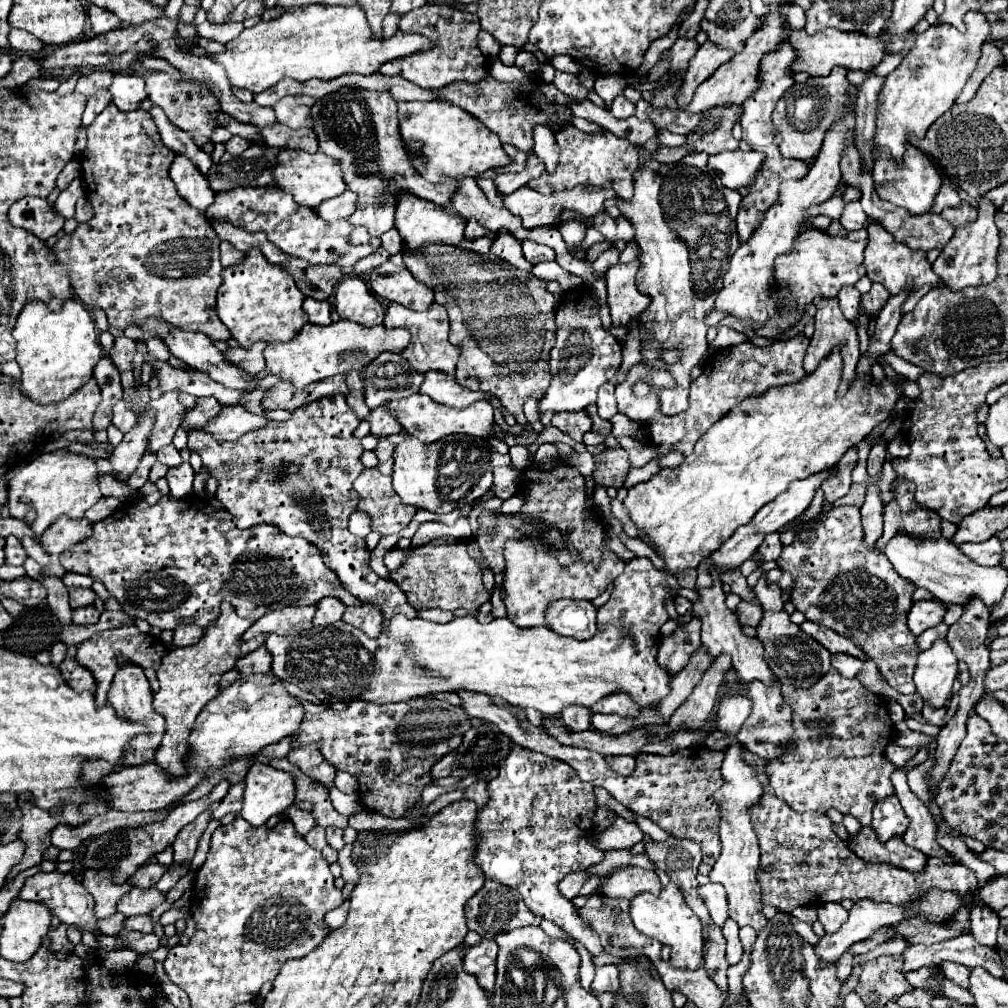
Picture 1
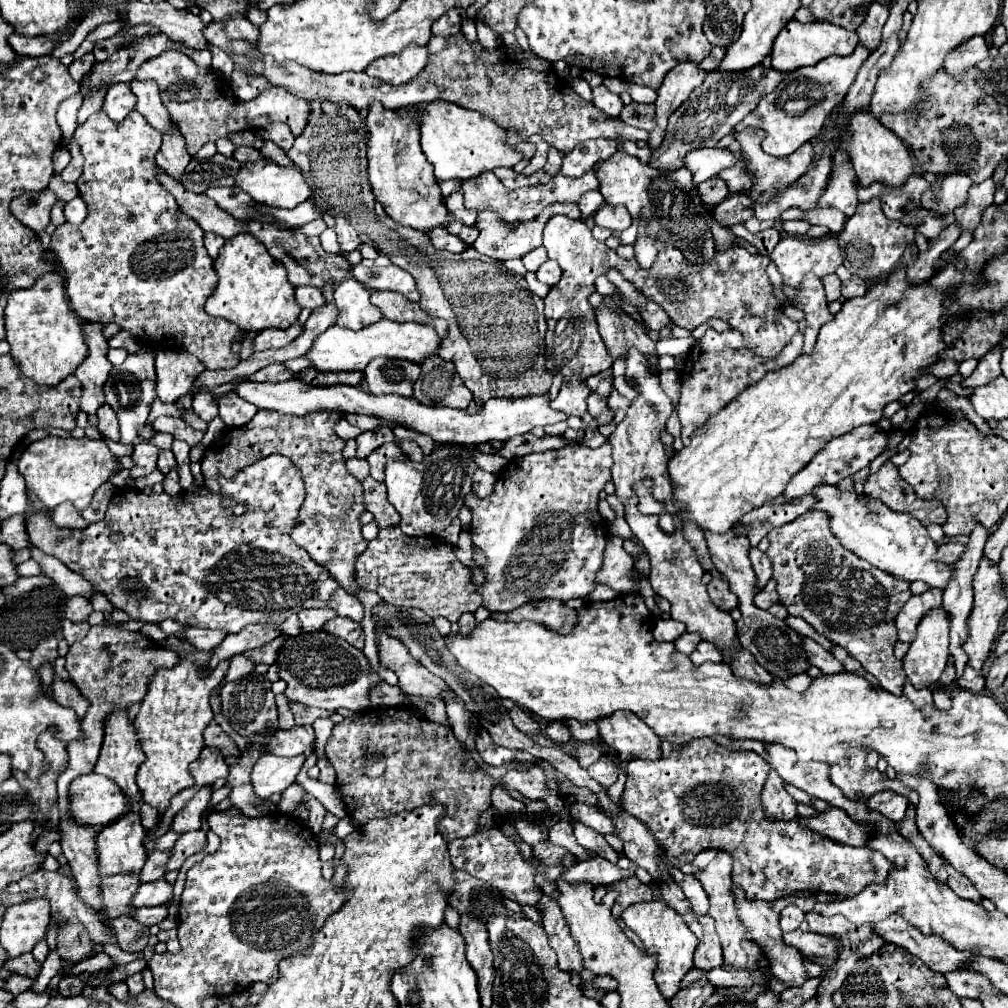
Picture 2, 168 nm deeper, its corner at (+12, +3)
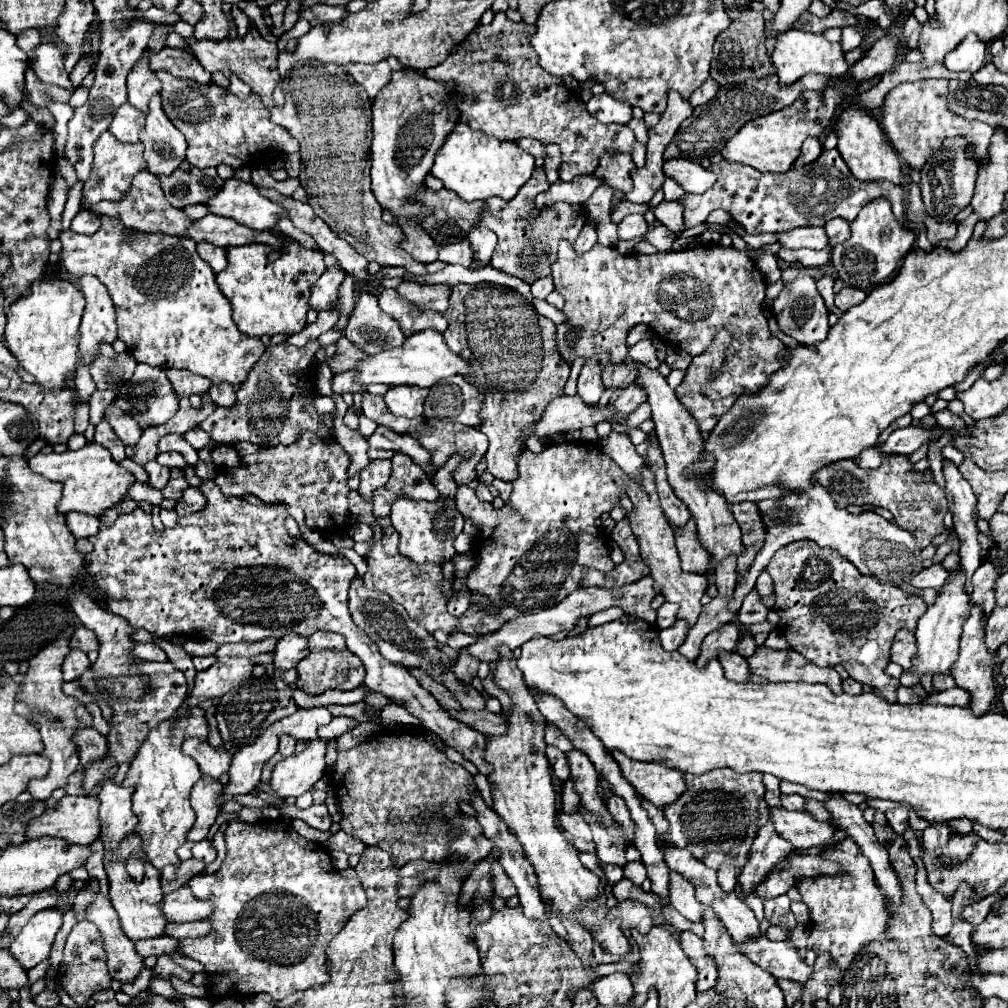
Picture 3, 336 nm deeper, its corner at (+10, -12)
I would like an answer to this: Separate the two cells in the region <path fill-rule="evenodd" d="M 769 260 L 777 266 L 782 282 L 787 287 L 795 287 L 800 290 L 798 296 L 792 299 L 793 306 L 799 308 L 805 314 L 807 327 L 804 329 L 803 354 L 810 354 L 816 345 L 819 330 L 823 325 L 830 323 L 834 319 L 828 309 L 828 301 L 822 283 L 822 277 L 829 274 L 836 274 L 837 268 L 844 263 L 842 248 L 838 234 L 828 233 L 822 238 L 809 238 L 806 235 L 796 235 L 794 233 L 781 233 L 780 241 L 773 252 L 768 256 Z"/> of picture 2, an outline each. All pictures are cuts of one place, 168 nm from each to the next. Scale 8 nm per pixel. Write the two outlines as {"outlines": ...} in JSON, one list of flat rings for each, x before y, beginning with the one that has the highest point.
{"outlines":[[[781,233,779,243,777,243,775,249,768,257,777,266,783,278,783,284,793,288,799,288,808,274,814,274,814,276,820,278,829,274,836,274,837,268,844,263,838,234,830,233,822,238,809,238,806,235,796,235,794,233]],[[808,274,798,288,800,293,792,299,793,306,799,308,805,314,807,327,804,329,803,354,810,354,816,345,819,330,823,325,834,319,828,309,828,301,822,283,822,278]]]}

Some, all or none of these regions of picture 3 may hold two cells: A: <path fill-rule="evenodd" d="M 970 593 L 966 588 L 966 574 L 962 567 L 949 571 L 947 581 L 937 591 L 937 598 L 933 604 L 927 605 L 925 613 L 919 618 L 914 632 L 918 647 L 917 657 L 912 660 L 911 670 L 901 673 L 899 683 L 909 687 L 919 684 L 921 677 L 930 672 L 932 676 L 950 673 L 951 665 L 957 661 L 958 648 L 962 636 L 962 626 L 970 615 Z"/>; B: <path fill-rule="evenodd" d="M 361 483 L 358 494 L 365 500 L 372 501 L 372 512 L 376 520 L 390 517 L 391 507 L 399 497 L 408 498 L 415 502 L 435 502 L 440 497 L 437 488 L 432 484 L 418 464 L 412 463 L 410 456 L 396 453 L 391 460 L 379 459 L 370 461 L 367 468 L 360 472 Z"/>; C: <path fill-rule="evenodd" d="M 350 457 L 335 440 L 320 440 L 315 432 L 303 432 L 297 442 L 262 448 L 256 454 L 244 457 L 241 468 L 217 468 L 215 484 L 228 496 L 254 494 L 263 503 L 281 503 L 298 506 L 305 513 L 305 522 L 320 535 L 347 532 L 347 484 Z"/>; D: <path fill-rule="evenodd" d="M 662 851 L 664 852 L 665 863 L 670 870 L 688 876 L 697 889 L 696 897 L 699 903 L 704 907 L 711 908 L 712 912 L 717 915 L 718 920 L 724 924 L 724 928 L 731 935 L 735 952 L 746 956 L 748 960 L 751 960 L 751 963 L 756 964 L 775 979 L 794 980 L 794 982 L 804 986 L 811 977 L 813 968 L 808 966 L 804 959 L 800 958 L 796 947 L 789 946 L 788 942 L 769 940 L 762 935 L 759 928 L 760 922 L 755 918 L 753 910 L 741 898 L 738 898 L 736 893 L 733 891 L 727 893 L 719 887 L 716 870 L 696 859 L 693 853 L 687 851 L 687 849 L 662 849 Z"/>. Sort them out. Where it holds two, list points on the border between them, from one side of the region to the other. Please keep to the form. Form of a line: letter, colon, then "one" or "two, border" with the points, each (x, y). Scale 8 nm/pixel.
A: one
B: two, border (390, 460), (389, 478), (385, 485), (373, 494), (372, 500)
C: one
D: two, border (761, 935), (748, 937), (741, 942), (733, 941)

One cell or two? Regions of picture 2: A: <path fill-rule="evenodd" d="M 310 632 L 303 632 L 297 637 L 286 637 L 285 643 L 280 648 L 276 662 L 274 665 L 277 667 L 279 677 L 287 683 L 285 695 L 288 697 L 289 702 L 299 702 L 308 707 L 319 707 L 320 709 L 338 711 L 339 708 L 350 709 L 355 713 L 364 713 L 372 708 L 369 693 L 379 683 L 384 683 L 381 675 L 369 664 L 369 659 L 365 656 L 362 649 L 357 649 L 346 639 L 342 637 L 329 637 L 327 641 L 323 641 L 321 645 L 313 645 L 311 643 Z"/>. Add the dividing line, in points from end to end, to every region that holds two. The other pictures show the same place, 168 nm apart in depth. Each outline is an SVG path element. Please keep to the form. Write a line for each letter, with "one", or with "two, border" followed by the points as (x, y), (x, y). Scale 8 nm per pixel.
A: one

